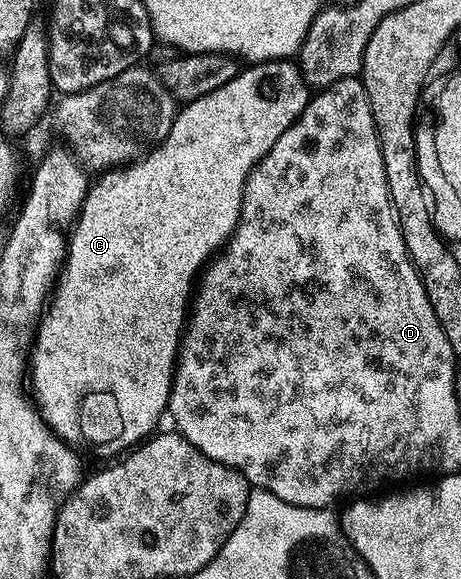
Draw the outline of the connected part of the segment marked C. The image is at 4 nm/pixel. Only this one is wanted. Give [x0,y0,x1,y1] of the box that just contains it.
[30,61,310,457]

